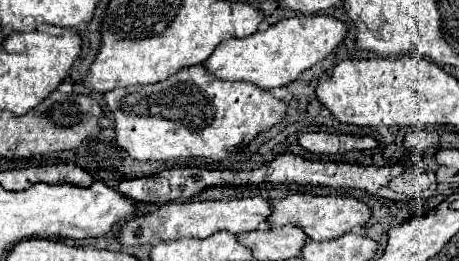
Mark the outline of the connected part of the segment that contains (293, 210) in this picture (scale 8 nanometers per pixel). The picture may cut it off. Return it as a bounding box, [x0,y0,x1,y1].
[267,195,371,241]

